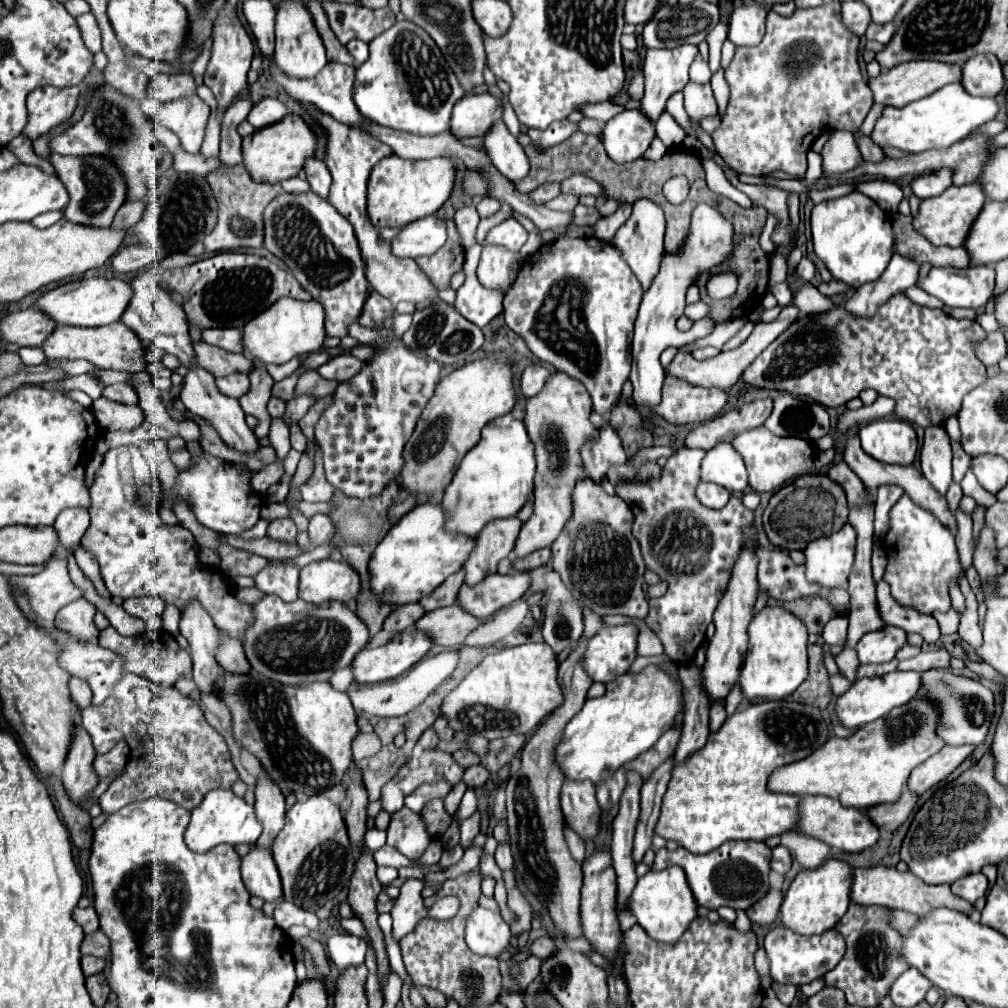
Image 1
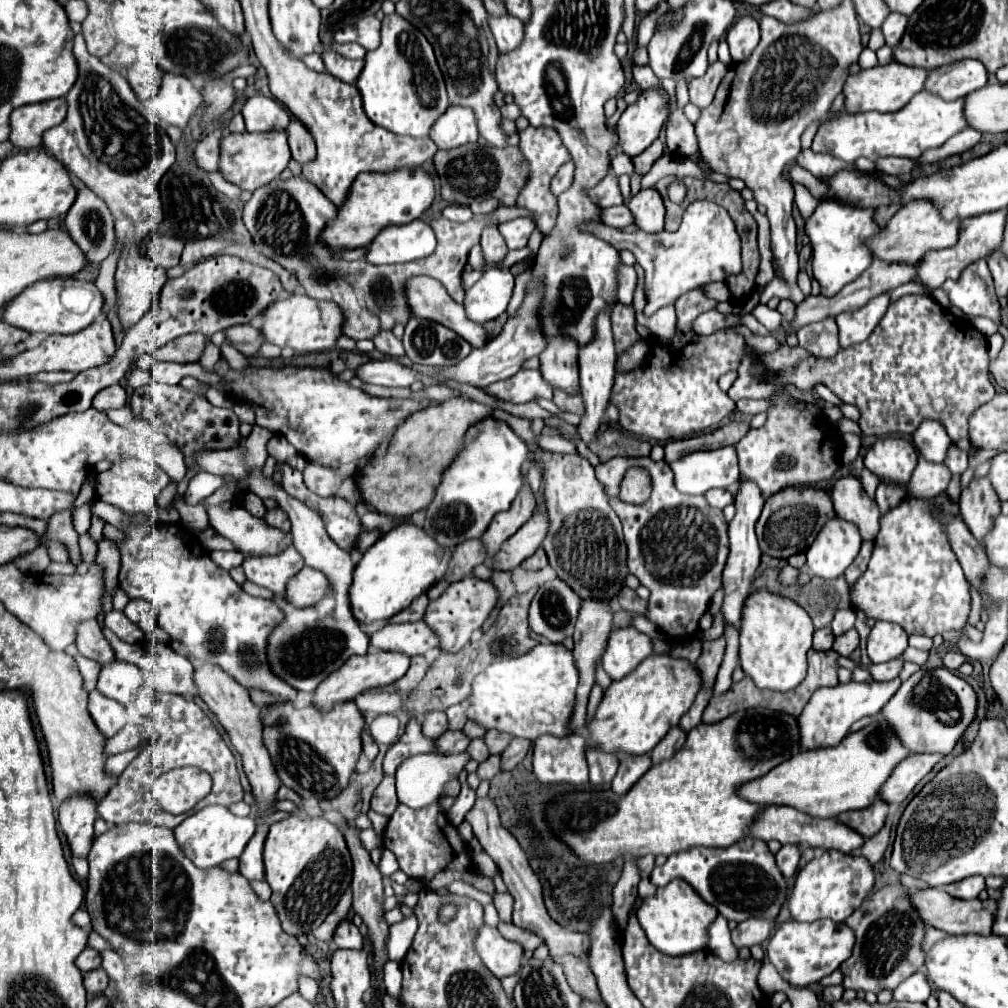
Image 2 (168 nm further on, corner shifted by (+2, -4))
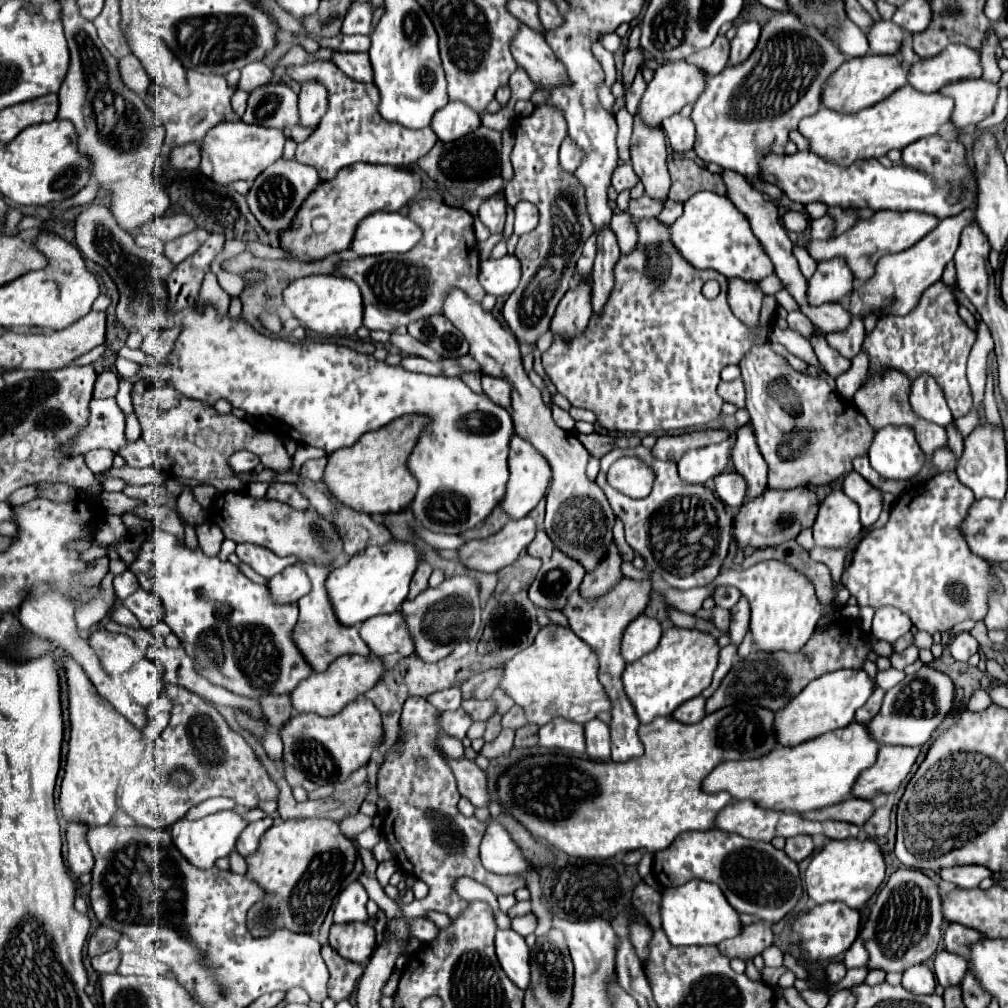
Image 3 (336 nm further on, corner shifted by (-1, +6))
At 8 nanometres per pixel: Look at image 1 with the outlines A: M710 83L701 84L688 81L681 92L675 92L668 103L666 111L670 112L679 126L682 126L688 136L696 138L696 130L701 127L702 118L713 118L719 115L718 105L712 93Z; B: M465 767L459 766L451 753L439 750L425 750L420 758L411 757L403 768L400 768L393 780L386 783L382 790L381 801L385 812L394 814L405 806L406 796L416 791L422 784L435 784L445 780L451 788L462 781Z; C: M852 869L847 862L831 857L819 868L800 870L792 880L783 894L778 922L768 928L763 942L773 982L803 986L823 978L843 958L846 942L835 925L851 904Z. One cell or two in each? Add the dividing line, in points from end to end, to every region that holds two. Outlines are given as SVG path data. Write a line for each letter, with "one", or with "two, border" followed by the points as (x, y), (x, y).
A: two, border (682, 91), (685, 111), (694, 120), (698, 121)
B: one
C: two, border (777, 923), (801, 935), (818, 934), (826, 929), (834, 928)

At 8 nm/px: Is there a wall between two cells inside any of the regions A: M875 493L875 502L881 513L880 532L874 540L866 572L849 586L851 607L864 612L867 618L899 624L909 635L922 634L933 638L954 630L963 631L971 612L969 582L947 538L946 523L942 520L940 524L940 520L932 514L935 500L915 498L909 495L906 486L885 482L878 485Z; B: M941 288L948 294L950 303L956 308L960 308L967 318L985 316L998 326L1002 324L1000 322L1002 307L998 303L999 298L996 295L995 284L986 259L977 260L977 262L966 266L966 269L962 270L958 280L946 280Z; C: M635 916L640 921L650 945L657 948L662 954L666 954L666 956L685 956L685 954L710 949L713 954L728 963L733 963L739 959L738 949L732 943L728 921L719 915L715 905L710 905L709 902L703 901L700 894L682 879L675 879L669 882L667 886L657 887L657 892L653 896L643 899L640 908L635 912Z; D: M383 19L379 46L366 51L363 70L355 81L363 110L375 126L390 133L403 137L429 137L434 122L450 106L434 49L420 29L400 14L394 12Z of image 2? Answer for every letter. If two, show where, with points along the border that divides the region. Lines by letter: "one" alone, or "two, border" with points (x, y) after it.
A: two, border (908, 494), (897, 505), (881, 515)
B: one
C: two, border (719, 915), (707, 929), (708, 948)
D: one

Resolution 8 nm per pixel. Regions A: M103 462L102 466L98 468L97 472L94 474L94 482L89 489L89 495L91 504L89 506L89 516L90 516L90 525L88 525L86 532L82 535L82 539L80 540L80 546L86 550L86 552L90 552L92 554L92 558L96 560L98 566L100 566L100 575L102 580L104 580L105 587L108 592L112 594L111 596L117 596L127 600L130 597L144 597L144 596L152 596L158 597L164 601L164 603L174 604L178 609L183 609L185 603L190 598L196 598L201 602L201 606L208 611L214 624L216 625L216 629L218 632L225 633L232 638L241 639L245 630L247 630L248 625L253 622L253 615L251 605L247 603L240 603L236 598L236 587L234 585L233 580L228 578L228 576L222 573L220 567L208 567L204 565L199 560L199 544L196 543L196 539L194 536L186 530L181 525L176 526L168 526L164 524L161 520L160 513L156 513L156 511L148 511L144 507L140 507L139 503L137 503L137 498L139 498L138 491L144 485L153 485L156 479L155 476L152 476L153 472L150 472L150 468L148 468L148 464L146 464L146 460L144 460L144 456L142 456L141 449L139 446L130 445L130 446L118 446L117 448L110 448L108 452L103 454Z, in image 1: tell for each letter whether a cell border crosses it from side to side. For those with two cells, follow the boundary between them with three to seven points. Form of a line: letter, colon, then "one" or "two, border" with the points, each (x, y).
A: one

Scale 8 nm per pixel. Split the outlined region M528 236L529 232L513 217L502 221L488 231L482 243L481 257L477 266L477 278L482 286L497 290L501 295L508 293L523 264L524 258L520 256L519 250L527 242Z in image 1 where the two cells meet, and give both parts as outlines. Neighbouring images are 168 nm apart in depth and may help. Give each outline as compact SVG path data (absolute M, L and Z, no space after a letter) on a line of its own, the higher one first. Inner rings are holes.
M511 217L491 228L482 245L491 243L494 246L504 247L511 253L519 253L520 248L527 242L528 236L529 232L522 224Z
M491 243L482 245L477 266L477 278L482 286L505 295L516 281L524 258L520 253L511 253L504 247Z

